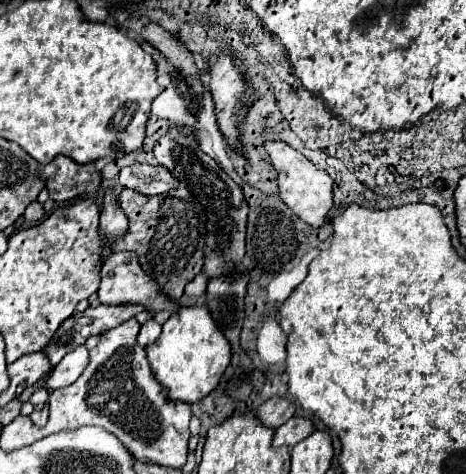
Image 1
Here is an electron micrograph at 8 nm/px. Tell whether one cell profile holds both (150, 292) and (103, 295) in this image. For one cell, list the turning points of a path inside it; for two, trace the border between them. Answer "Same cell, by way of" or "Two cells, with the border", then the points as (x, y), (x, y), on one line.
Same cell, by way of (127, 295)

